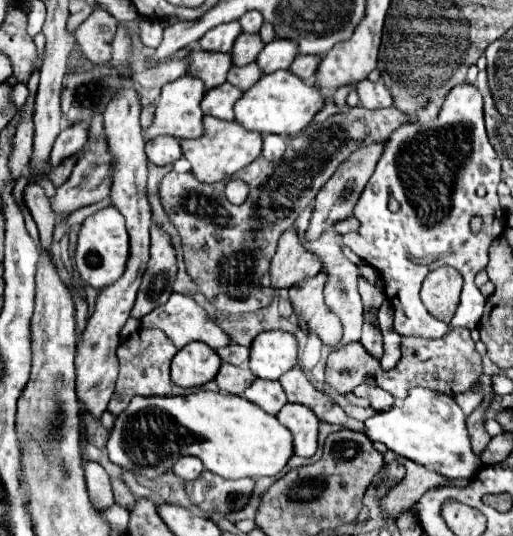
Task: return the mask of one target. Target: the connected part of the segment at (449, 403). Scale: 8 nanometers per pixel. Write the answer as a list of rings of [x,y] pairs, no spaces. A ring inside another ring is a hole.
[[[413,388],[409,390],[409,396],[405,400],[397,402],[393,408],[381,414],[371,416],[369,420],[365,420],[365,424],[367,436],[371,440],[379,440],[399,456],[433,468],[449,480],[457,480],[475,476],[475,472],[483,466],[481,458],[475,456],[471,450],[465,420],[467,418],[463,410],[455,404],[451,396],[437,394],[427,388]]]

